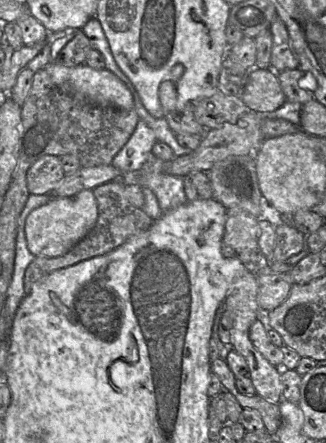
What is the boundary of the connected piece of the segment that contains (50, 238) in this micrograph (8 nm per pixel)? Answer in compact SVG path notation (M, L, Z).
M89 189L82 190L72 197L51 197L48 203L31 211L30 214L26 218L25 236L26 236L26 243L27 243L28 250L35 257L53 258L53 257L59 257L59 256L65 255L93 229L97 221L97 217L98 217L98 204L94 196L93 190L89 190Z

